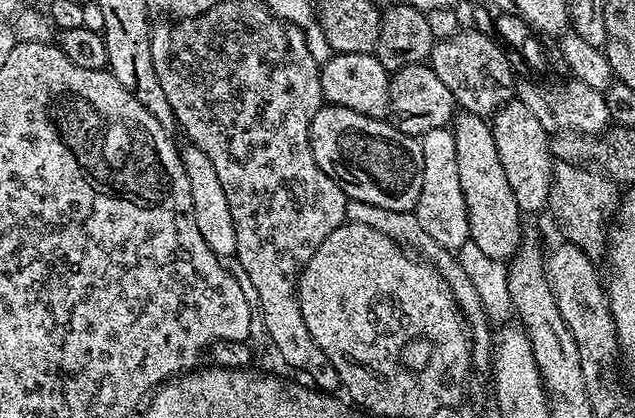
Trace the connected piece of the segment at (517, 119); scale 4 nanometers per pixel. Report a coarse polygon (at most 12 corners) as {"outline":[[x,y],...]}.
{"outline":[[518,100],[493,115],[497,156],[520,211],[544,209],[553,157]]}

